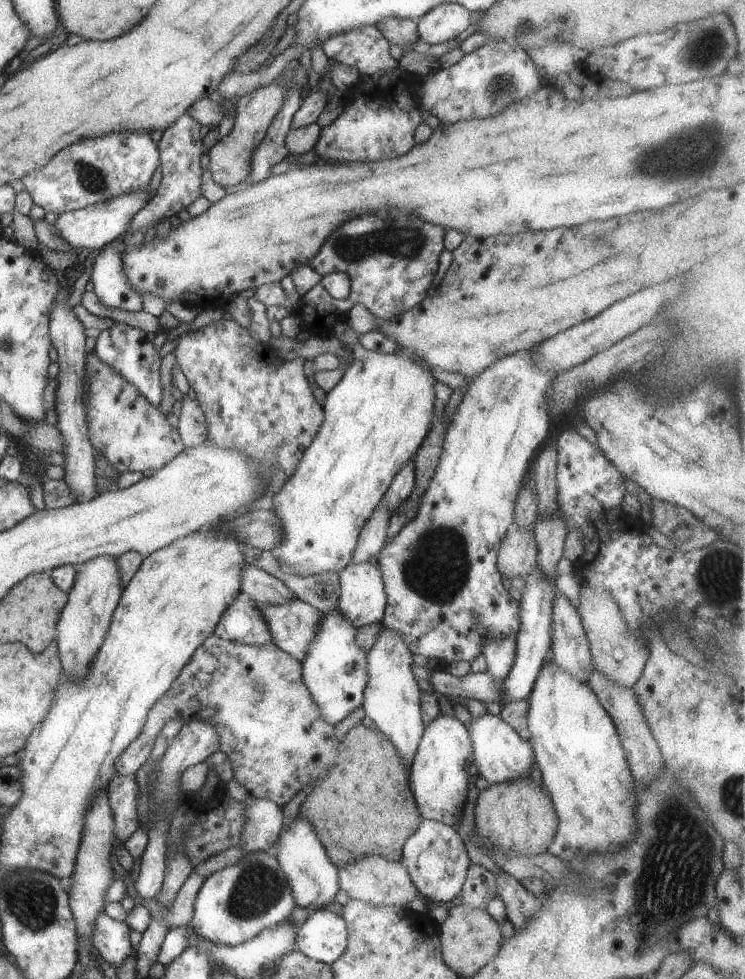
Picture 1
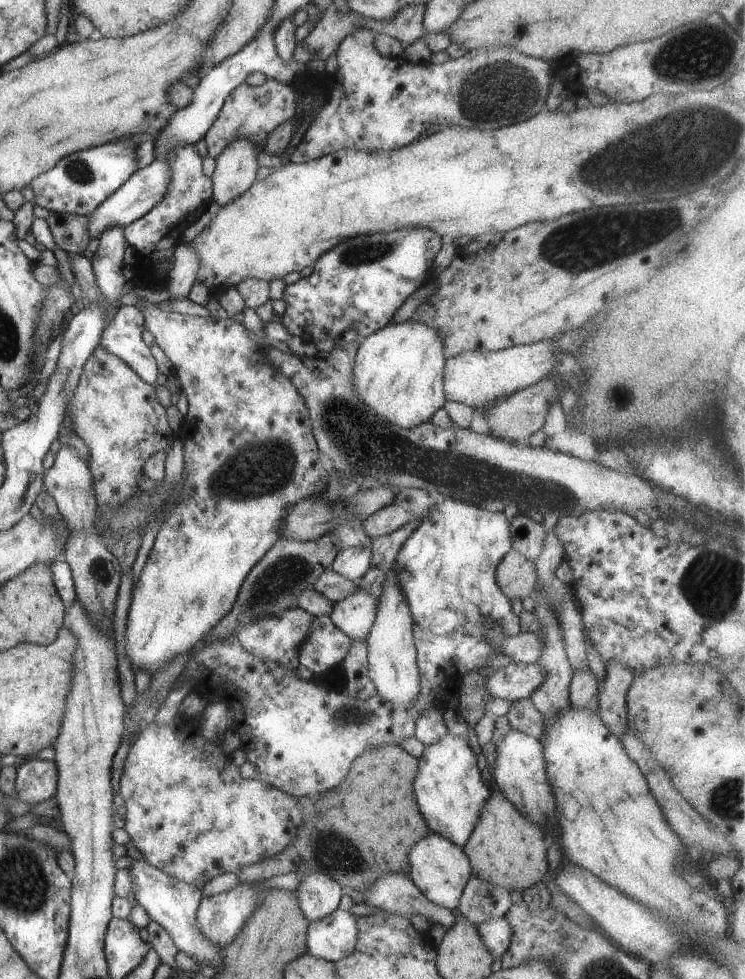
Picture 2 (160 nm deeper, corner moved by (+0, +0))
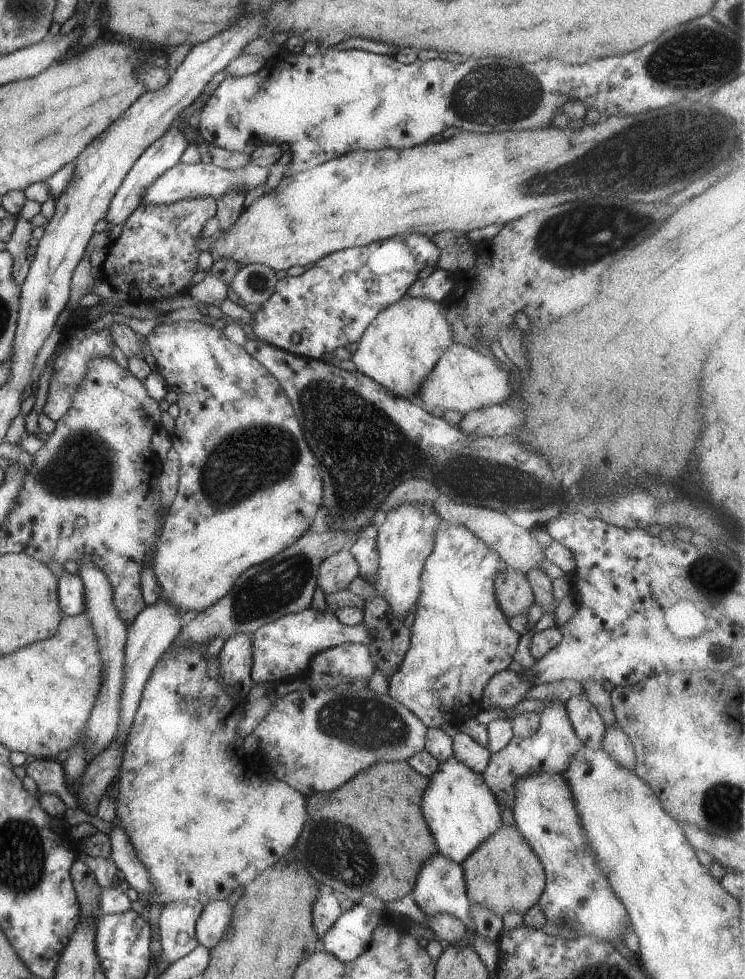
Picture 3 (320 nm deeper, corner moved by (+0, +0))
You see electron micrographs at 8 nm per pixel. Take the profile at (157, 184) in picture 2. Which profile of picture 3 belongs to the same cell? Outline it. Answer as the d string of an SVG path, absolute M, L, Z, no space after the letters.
M251 162L234 170L222 169L214 163L198 163L188 165L178 163L171 166L162 176L159 176L145 192L142 203L170 204L184 199L197 199L198 197L212 197L216 202L230 191L247 193L252 188L266 183L270 176L270 167L259 167Z

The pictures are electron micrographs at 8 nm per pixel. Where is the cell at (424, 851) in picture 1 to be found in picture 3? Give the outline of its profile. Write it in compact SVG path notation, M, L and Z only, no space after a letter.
M437 853L423 864L416 877L412 896L414 896L414 902L424 914L448 913L458 917L470 932L474 932L475 924L471 915L471 904L467 895L464 869L461 864L456 864L453 860Z

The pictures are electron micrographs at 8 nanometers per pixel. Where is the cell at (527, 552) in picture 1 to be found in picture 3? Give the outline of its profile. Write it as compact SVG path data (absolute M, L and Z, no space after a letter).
M507 567L506 572L494 577L495 600L508 619L527 615L535 604L532 587L526 574L518 569Z

